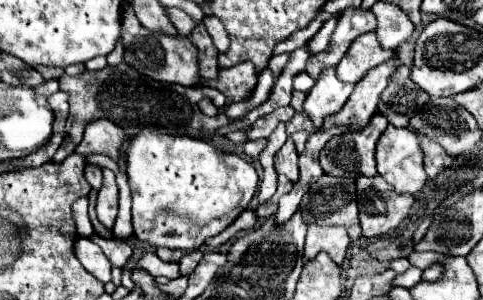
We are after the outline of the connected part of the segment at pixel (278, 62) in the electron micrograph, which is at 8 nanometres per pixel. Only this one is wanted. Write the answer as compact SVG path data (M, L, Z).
M277 54L277 56L273 56L269 60L267 68L273 72L273 80L277 80L277 76L281 74L281 70L283 70L285 64L287 64L287 54Z

